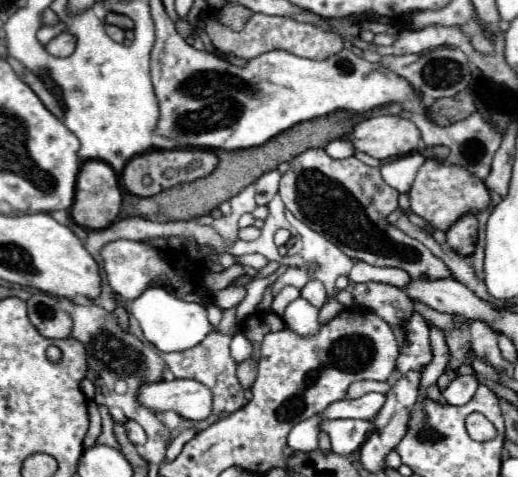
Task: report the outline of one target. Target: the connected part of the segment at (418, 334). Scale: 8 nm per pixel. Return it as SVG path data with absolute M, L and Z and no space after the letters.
M413 313L413 317L407 321L407 347L401 347L399 359L397 359L397 369L401 373L409 369L425 369L427 363L431 361L431 345L429 345L429 327L427 321L419 315Z

